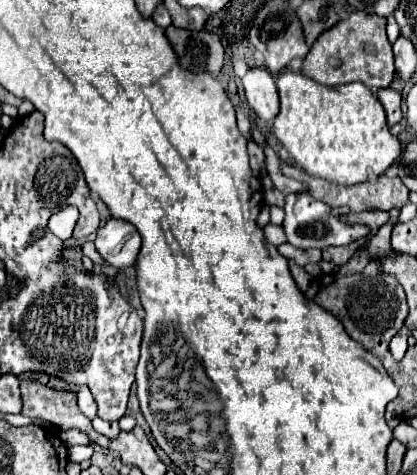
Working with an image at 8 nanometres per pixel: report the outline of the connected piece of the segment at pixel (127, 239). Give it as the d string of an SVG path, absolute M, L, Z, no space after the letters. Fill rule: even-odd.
M107 220L105 226L97 230L95 246L103 260L115 268L127 268L135 264L141 238L135 230L135 226L123 222L123 220Z

